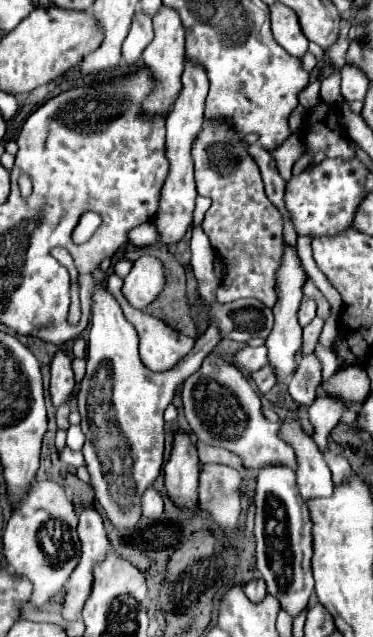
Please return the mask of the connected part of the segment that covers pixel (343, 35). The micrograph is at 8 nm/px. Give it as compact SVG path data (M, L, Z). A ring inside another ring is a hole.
M342 21L342 32L340 32L340 40L338 40L338 44L328 52L328 56L330 56L330 60L332 60L332 64L338 68L338 66L344 66L344 62L346 62L346 58L344 58L344 54L346 54L346 50L348 50L348 44L350 44L350 40L348 40L348 32L351 27L349 21Z

